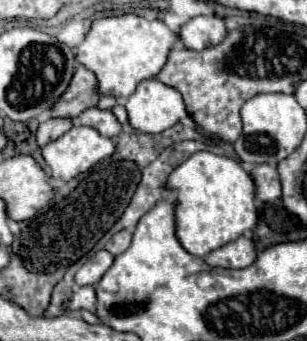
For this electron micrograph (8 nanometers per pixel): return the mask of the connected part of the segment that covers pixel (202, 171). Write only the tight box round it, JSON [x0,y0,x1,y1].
[166,151,258,257]

